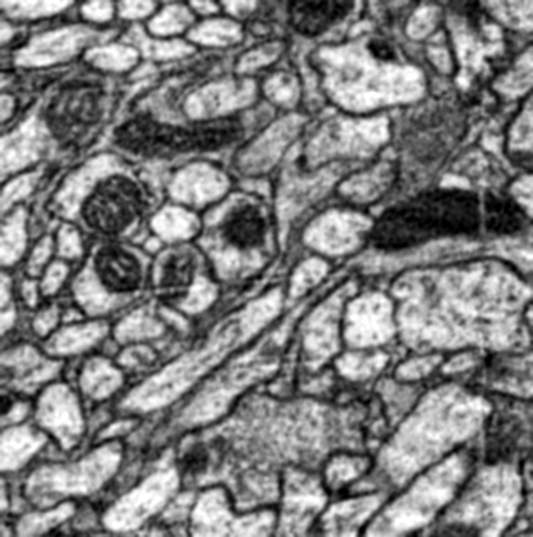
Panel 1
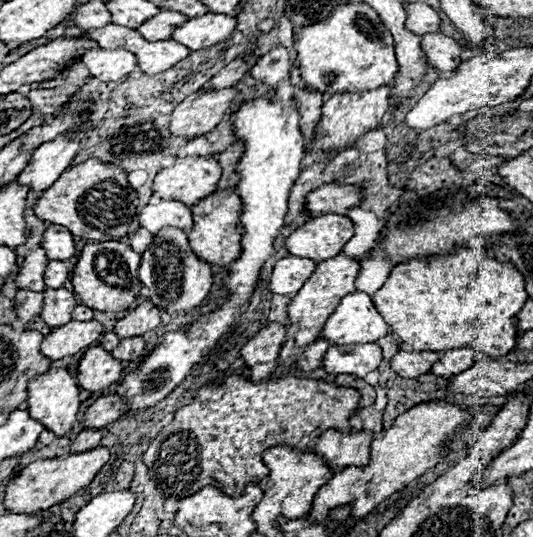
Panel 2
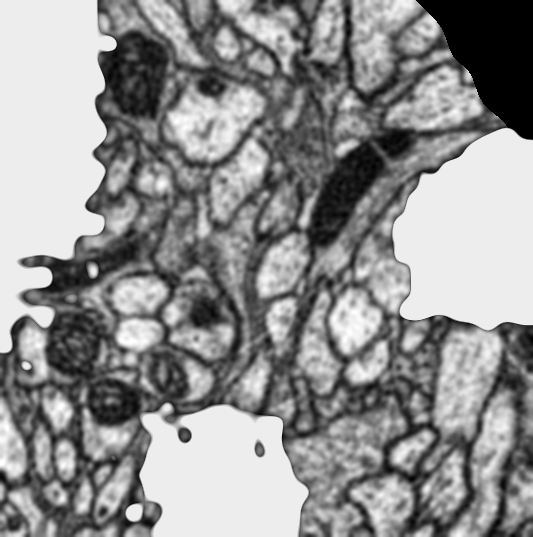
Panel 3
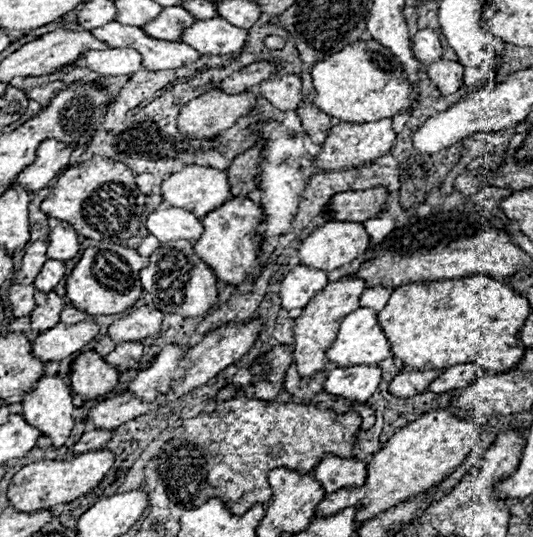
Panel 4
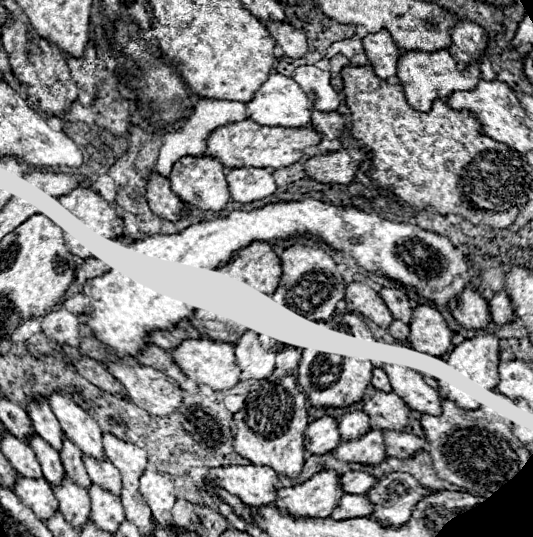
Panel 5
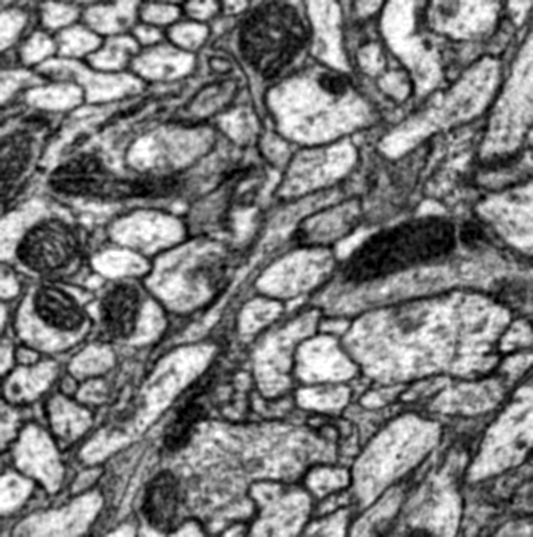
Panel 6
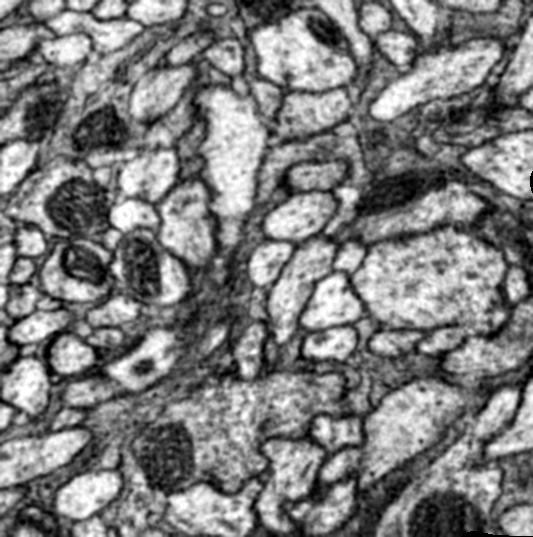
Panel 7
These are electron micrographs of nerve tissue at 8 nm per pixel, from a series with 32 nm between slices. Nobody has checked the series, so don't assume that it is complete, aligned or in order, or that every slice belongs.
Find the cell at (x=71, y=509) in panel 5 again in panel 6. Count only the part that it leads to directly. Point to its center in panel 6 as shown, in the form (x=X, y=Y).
(x=115, y=17)

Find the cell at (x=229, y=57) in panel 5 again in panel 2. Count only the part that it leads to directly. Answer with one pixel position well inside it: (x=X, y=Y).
(x=431, y=305)

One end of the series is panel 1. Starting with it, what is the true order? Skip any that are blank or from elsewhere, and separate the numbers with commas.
1, 3, 6, 4, 7, 2, 5

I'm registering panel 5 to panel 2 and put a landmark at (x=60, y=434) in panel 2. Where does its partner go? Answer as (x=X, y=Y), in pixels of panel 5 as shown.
(x=500, y=340)

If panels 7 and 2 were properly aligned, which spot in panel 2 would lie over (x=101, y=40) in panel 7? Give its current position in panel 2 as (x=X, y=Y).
(x=148, y=60)

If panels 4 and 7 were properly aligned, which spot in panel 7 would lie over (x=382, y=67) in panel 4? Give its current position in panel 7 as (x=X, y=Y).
(x=328, y=39)

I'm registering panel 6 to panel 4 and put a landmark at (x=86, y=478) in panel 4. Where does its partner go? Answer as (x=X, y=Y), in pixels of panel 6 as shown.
(x=81, y=521)

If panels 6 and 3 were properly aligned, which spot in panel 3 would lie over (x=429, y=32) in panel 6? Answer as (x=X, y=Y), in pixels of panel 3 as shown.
(x=264, y=3)

